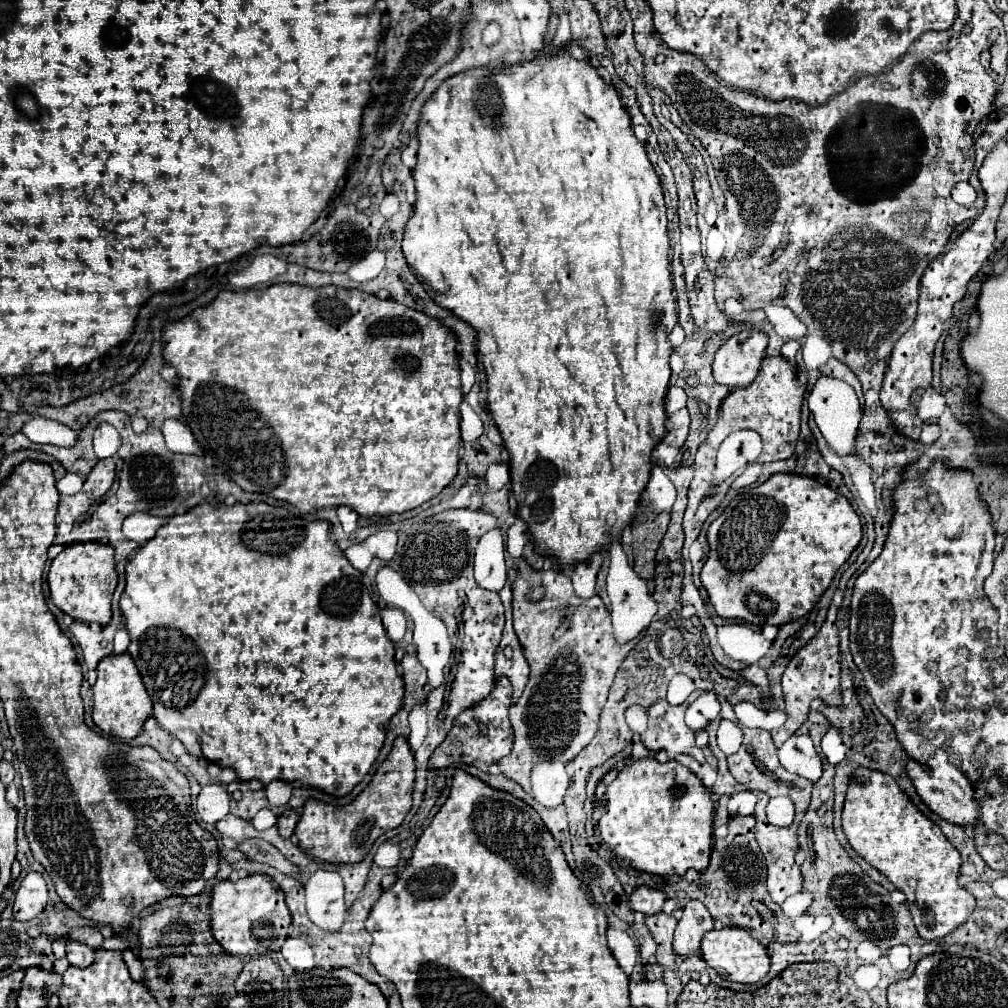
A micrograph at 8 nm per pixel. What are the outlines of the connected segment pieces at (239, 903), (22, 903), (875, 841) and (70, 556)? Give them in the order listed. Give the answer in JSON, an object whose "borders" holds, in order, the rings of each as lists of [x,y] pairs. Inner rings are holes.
{"borders":[[[[249,875],[237,881],[217,881],[211,893],[211,929],[223,949],[235,957],[271,955],[281,949],[291,925],[291,913],[285,905],[277,881],[267,875]]],[[[27,873],[19,881],[19,889],[15,893],[15,903],[13,903],[13,915],[19,921],[29,921],[37,917],[43,907],[47,905],[47,885],[41,873]]],[[[865,767],[855,769],[841,819],[843,833],[853,851],[907,895],[915,927],[923,939],[941,939],[967,921],[975,909],[975,897],[957,883],[961,867],[959,851],[929,817],[915,809],[891,775]]],[[[71,543],[53,559],[47,575],[51,601],[67,615],[83,623],[107,625],[111,621],[111,595],[117,587],[113,547],[103,543]]]]}

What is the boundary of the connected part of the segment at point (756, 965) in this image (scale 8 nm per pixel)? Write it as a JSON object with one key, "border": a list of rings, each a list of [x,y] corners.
{"border":[[[725,927],[725,929],[707,931],[701,941],[701,957],[723,979],[737,981],[737,983],[757,983],[769,971],[769,955],[767,955],[765,947],[741,927]]]}

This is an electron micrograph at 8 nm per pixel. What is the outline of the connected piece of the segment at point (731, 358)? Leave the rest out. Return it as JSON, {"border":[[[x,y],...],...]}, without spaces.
{"border":[[[747,329],[729,337],[715,353],[715,381],[731,389],[749,387],[759,373],[765,347],[767,335],[759,329]]]}

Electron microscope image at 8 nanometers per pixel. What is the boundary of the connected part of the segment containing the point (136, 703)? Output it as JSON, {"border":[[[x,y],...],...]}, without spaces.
{"border":[[[129,653],[107,655],[97,665],[97,681],[93,685],[93,721],[95,725],[121,739],[137,737],[145,719],[151,715],[151,697],[145,691],[141,675]]]}

